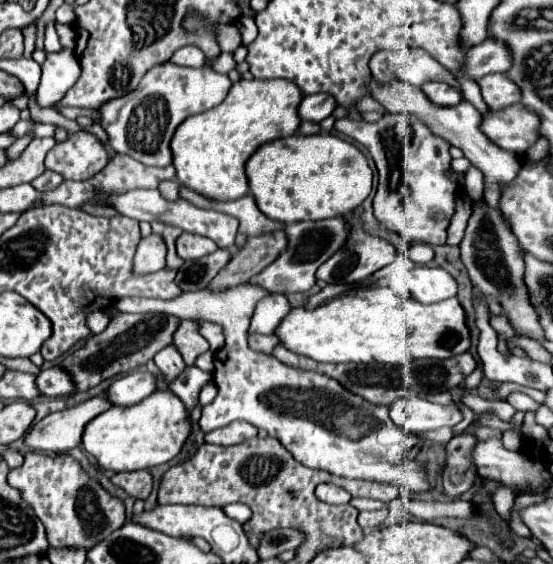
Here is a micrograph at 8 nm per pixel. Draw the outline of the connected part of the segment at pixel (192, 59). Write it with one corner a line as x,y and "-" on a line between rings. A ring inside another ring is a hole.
192,45
178,49
170,61
176,65
186,65
186,67
206,67
208,63
206,55
198,47
192,47

